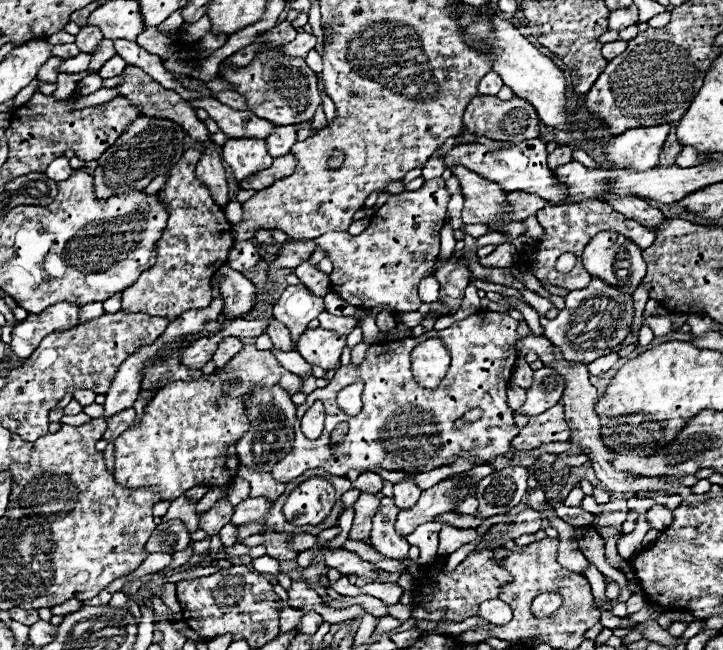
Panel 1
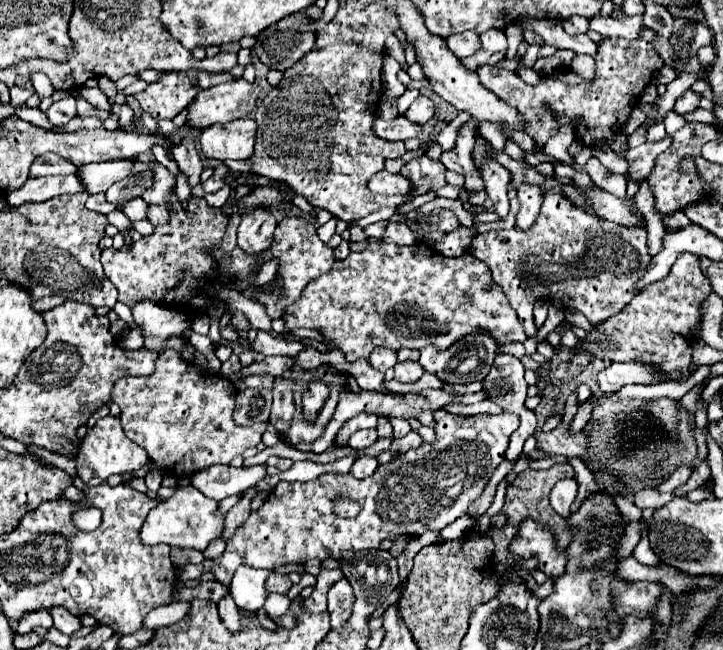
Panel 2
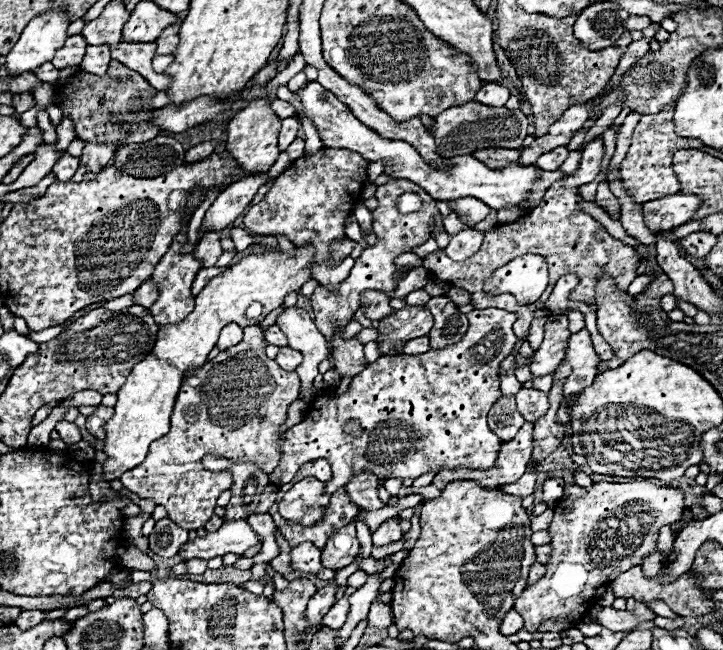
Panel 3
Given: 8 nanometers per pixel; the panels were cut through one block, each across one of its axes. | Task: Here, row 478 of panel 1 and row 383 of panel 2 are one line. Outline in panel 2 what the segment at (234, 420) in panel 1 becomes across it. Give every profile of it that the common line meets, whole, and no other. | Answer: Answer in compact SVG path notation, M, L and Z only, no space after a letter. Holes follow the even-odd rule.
M168 350L156 362L156 372L146 378L120 378L112 390L112 402L122 410L124 432L144 448L150 460L176 478L192 476L212 464L226 464L248 448L256 448L266 430L264 424L236 426L232 420L236 386L220 376L210 376Z

